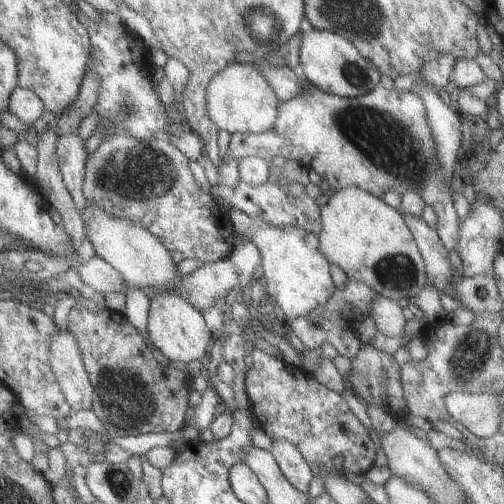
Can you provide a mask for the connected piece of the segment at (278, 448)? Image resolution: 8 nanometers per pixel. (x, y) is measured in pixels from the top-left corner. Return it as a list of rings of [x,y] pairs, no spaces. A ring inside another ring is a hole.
[[[271,439],[271,446],[268,451],[275,459],[285,480],[295,490],[306,493],[307,485],[309,480],[313,478],[313,474],[299,451],[291,443],[283,439]]]

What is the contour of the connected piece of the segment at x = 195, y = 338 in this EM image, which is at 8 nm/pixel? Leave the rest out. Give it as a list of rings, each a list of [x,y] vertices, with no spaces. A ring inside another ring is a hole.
[[[157,293],[148,300],[146,333],[151,344],[169,361],[186,365],[209,350],[214,334],[207,330],[202,314],[175,294]]]

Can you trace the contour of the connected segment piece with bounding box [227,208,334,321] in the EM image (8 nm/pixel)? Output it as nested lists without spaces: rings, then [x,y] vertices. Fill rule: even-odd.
[[[234,208],[228,211],[227,216],[235,234],[243,237],[245,243],[257,247],[265,297],[277,306],[287,321],[309,313],[333,294],[329,264],[319,252],[314,234],[291,226],[274,227]]]

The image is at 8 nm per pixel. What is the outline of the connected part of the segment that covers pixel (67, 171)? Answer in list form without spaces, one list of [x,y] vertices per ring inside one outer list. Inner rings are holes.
[[[68,132],[57,136],[55,147],[55,156],[57,157],[63,186],[67,189],[77,212],[80,212],[80,208],[86,202],[81,190],[84,160],[87,155],[83,142],[84,140],[77,135],[77,132]]]

